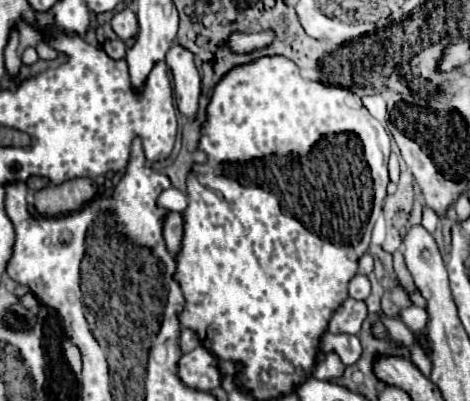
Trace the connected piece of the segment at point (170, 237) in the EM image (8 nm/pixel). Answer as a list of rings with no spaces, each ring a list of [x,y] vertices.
[[[168,213],[164,219],[164,243],[166,249],[176,255],[180,251],[180,241],[182,241],[182,215],[180,213]]]

